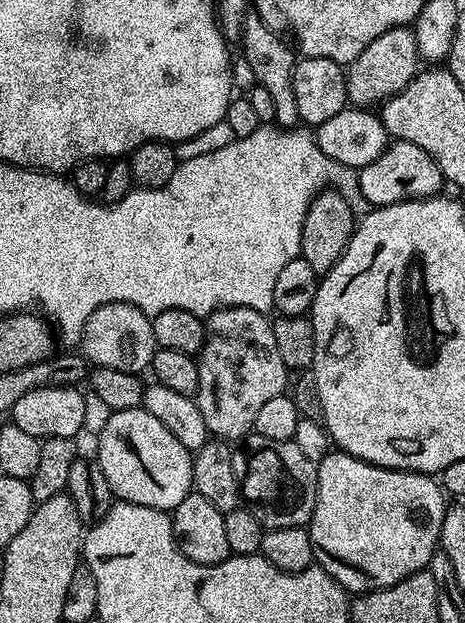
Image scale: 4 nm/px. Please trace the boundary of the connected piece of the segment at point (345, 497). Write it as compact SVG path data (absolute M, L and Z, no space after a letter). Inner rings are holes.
M338 450L331 451L327 457L318 461L315 473L317 474L317 502L309 525L311 541L313 542L313 554L315 555L314 563L326 570L343 589L351 594L375 592L378 588L393 586L397 582L409 578L415 572L422 572L430 565L431 559L433 559L439 548L441 522L445 511L445 503L443 504L445 493L438 479L422 472L402 472L399 468L382 468Z

